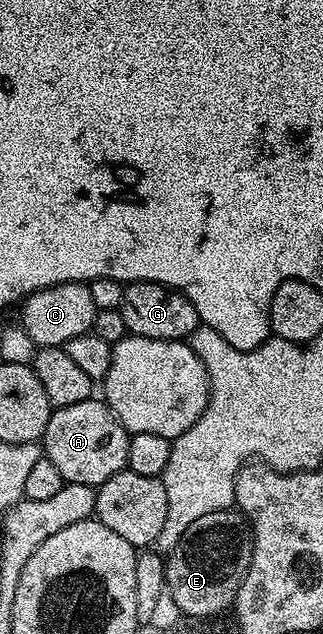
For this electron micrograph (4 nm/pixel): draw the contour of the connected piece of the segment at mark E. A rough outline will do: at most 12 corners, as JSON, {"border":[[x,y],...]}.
{"border":[[238,510],[205,514],[165,556],[184,617],[234,605],[251,561]]}

